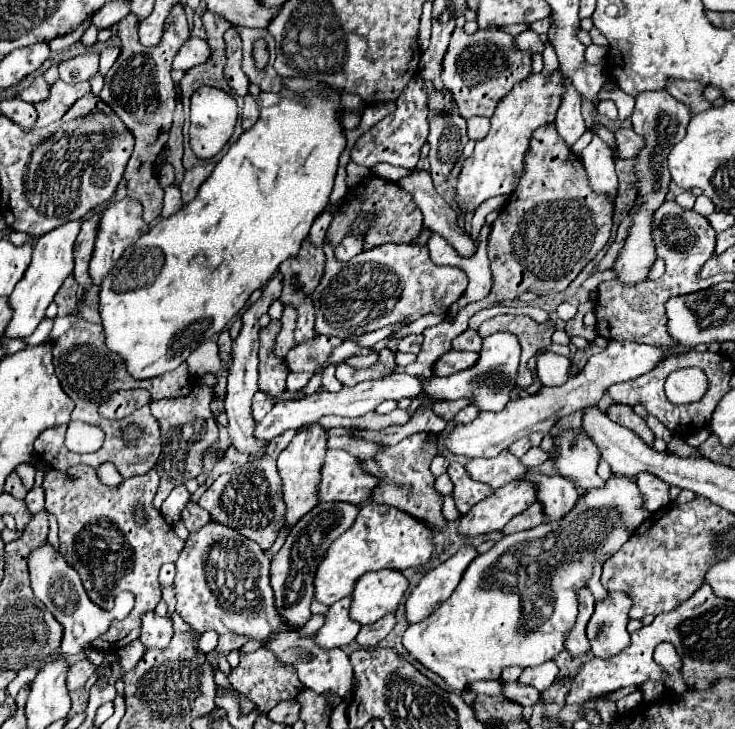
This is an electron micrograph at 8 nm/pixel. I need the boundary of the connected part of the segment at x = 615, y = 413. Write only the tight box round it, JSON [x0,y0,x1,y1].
[605,403,655,445]

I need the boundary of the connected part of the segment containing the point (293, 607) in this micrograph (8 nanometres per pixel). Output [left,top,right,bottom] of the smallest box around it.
[271,503,359,627]

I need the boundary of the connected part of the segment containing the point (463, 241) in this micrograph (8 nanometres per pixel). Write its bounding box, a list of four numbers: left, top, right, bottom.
[397,169,475,257]

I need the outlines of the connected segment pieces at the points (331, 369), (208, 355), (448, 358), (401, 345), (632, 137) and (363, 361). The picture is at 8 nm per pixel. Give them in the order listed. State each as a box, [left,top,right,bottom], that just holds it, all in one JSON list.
[[319,364,343,392],[186,343,227,395],[433,351,477,375],[397,335,423,353],[615,129,645,159],[345,353,379,369]]

